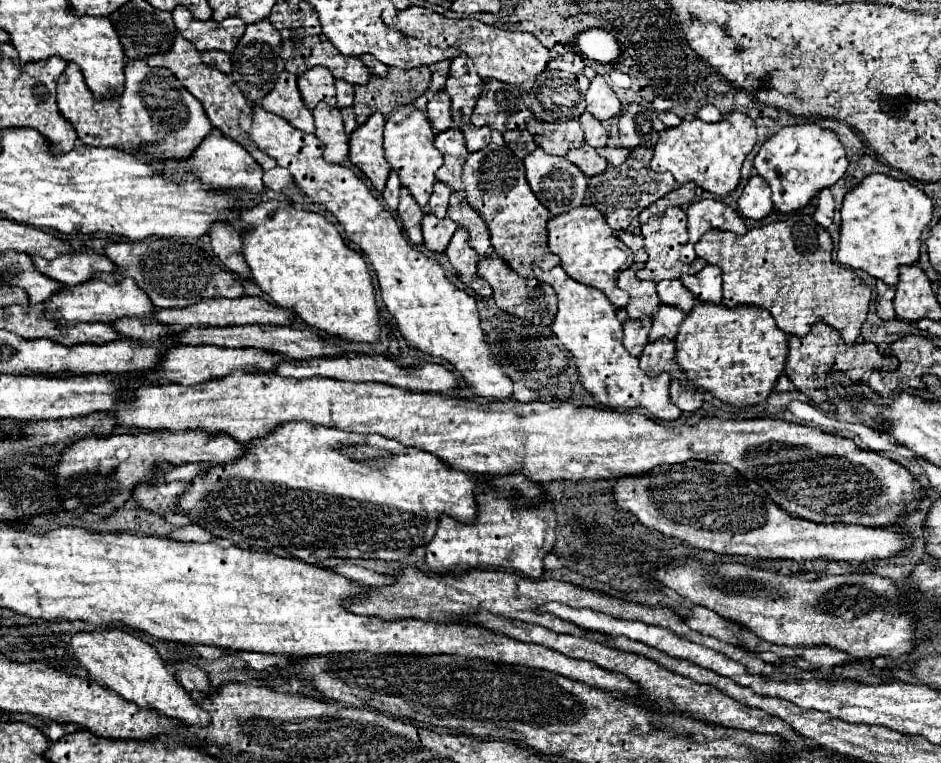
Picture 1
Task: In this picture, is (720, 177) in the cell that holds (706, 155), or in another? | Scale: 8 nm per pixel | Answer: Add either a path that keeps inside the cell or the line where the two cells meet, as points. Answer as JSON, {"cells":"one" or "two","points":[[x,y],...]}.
{"cells":"one","points":[[722,163]]}

